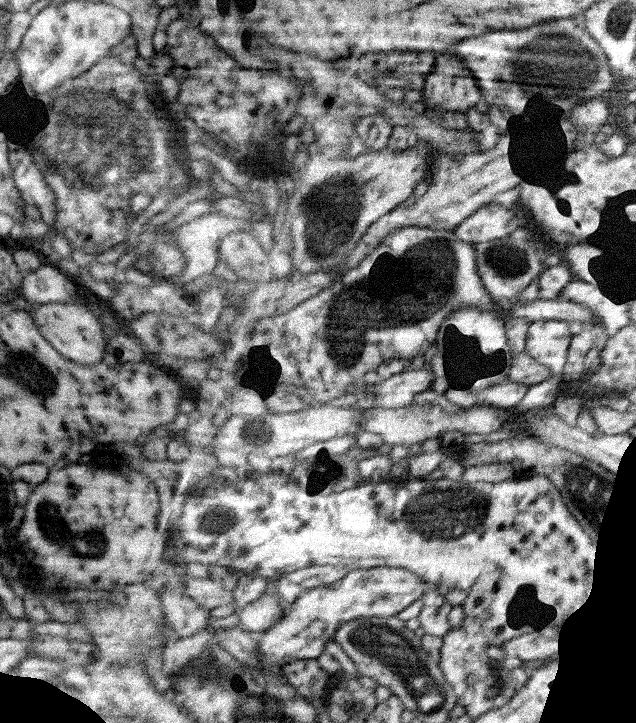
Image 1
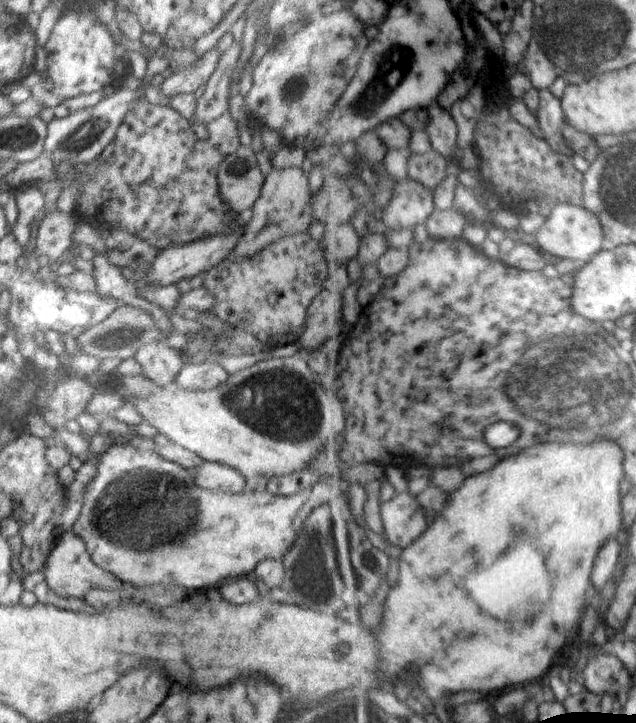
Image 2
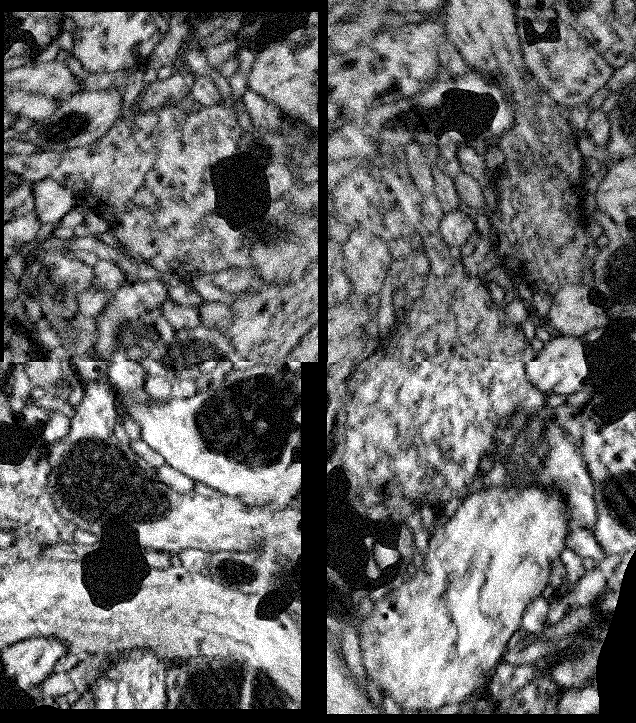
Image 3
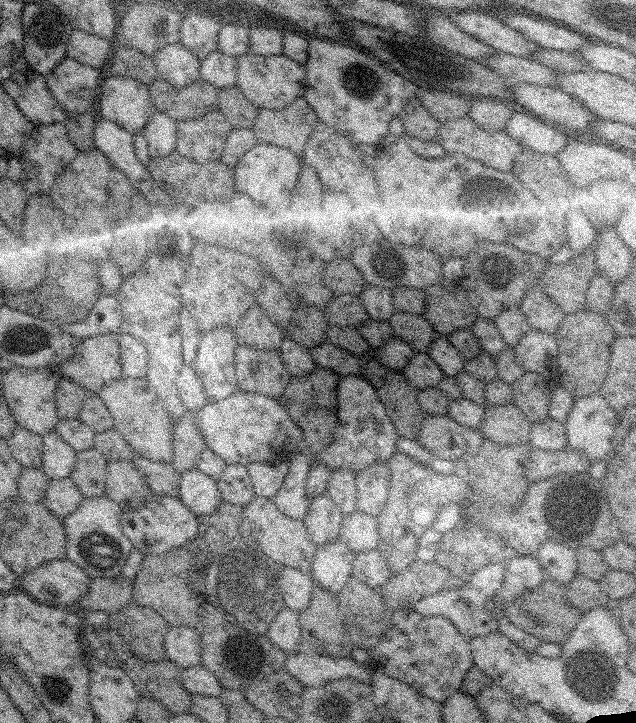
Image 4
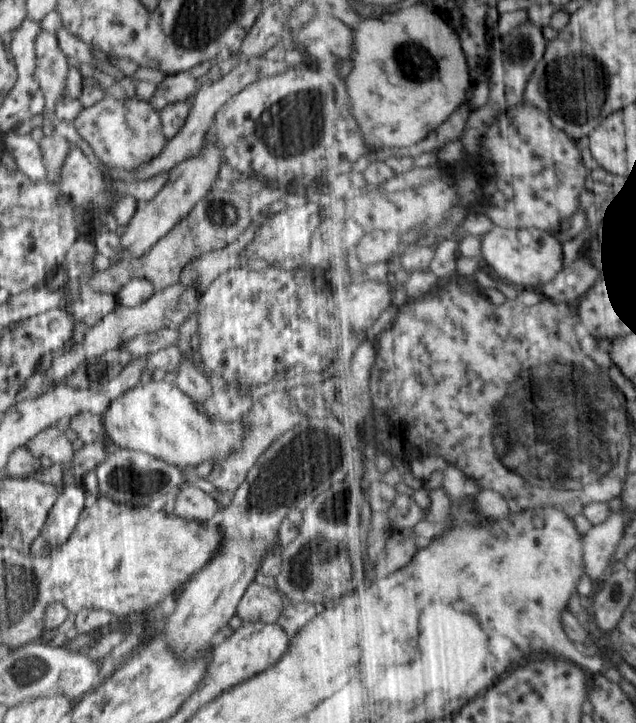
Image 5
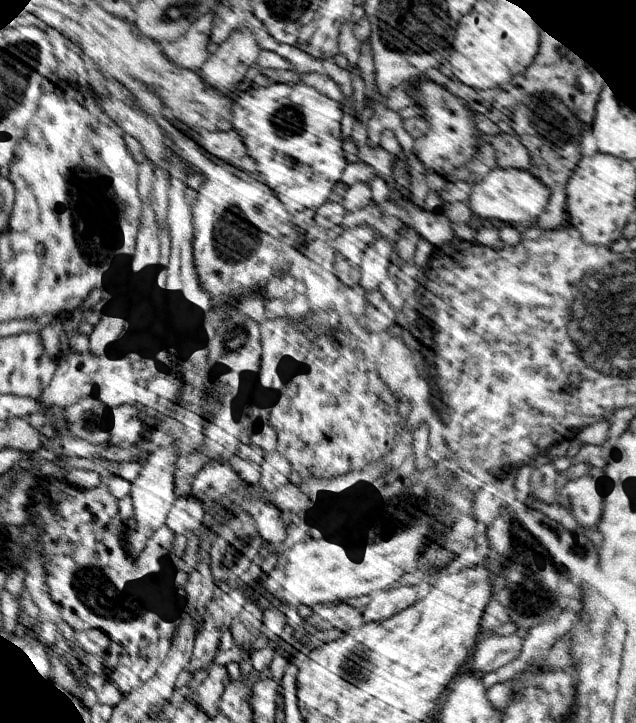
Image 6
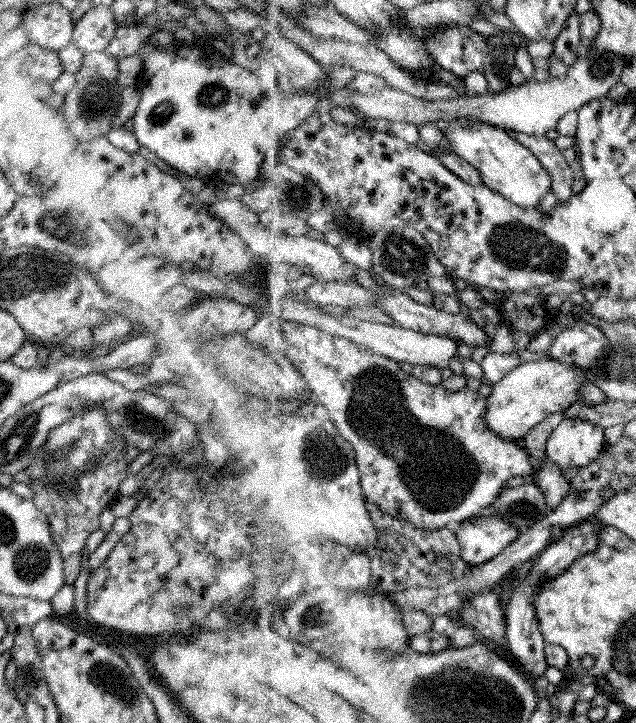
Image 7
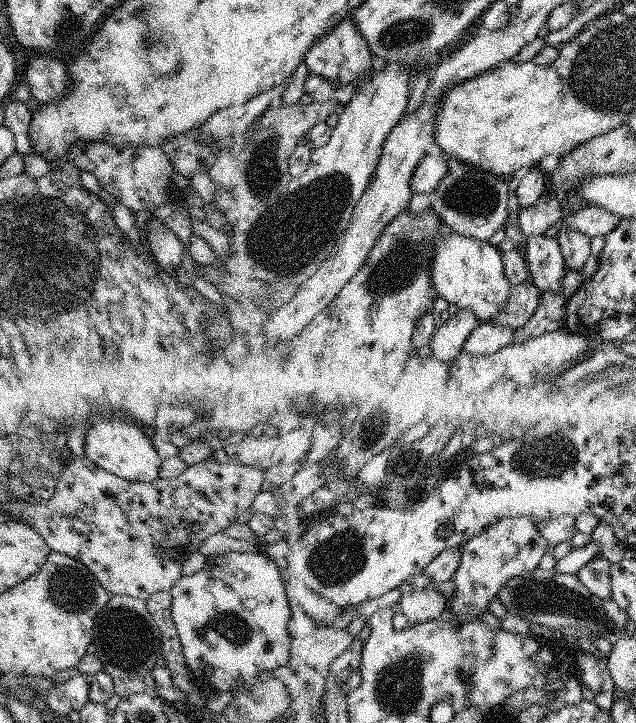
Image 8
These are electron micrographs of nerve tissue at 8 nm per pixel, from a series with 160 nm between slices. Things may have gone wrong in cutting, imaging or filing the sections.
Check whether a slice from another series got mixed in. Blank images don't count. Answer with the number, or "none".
4

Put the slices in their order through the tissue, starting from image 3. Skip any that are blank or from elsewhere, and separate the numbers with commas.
3, 2, 6, 5, 8, 1, 7

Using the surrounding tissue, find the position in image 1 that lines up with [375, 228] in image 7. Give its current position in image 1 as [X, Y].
[291, 488]

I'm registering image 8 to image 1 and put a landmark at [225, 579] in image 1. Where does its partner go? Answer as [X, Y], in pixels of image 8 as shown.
[367, 612]

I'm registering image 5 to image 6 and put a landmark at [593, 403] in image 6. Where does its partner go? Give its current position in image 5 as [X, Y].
[479, 470]

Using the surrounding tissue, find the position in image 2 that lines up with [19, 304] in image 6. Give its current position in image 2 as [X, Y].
[102, 3]

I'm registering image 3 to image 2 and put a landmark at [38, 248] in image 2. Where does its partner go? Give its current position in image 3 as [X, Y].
[50, 223]

